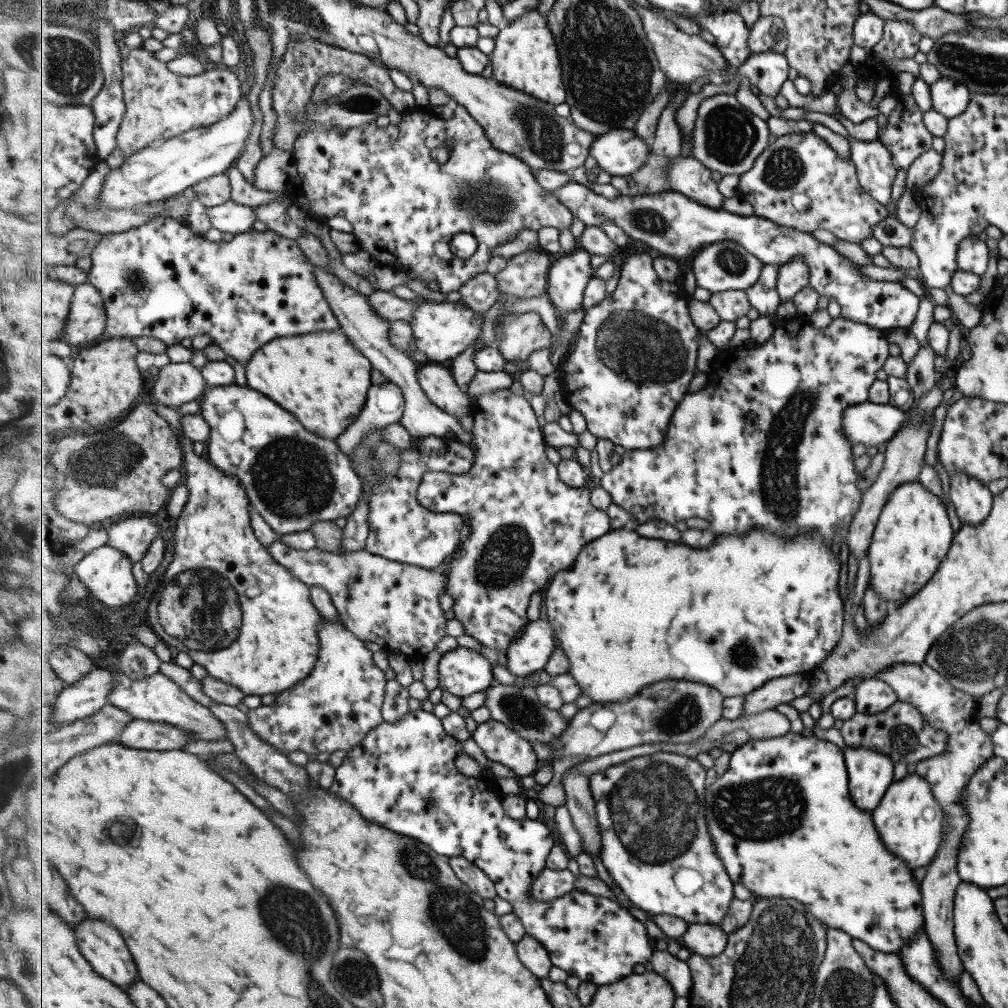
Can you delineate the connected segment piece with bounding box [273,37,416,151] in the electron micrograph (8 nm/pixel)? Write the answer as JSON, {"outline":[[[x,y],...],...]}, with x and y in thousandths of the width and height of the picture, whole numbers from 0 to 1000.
{"outline":[[[307,37],[299,42],[288,41],[285,52],[280,56],[274,67],[273,79],[271,79],[271,107],[275,111],[278,128],[273,136],[273,147],[282,150],[292,149],[300,123],[304,120],[304,105],[311,96],[314,84],[318,82],[318,78],[326,74],[344,74],[352,80],[360,80],[362,84],[374,87],[387,99],[391,107],[399,112],[412,107],[413,95],[410,90],[396,89],[386,75],[386,68],[373,64],[365,56]]]}

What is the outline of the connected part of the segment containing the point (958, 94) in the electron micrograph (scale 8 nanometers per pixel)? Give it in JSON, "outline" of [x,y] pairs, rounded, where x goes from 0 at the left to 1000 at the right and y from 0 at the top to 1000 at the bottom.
{"outline":[[[934,77],[922,84],[922,94],[924,108],[942,118],[956,110],[962,93],[957,85]]]}

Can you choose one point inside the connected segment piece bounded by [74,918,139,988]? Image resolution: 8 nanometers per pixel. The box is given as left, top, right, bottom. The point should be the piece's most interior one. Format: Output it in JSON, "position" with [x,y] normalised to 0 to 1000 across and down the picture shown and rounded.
{"position":[103,939]}

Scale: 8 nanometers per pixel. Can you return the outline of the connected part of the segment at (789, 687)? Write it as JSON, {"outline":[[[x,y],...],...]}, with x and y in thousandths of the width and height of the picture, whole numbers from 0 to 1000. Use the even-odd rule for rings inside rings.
{"outline":[[[796,668],[768,673],[751,686],[744,687],[739,692],[738,709],[742,711],[767,704],[774,698],[782,698],[800,689],[803,680],[801,672]]]}

